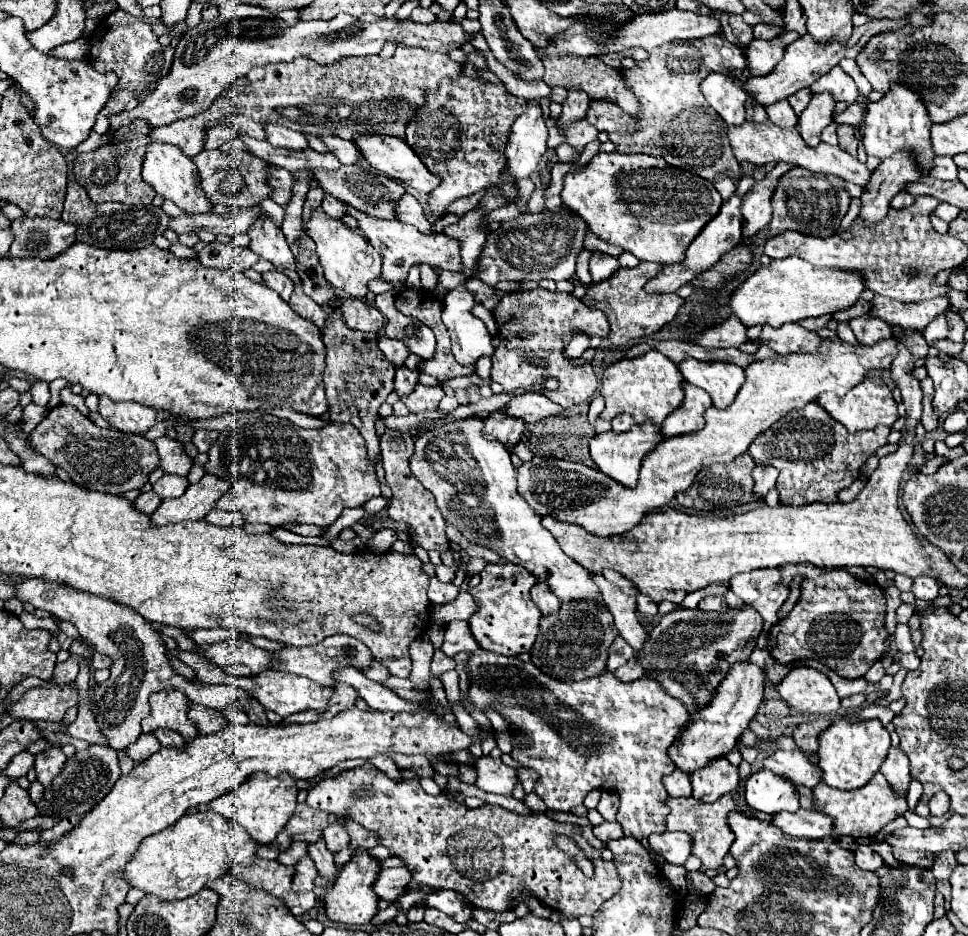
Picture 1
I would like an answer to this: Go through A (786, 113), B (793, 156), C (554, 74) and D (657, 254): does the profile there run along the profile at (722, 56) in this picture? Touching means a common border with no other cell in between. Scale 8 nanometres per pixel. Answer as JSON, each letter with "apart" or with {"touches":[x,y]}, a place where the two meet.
{"A":"apart","B":{"touches":[731,147]},"C":{"touches":[632,91]},"D":{"touches":[691,171]}}

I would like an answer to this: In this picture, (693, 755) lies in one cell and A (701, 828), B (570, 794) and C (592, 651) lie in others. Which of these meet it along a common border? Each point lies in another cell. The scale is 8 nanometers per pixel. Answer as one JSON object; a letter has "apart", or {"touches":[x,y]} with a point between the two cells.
{"A":"apart","B":{"touches":[673,741]},"C":"apart"}

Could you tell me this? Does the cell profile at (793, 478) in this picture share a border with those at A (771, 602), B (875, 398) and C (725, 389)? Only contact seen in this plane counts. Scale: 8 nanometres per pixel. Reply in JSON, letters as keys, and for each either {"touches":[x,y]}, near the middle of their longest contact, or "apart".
{"A":"apart","B":{"touches":[844,425]},"C":"apart"}

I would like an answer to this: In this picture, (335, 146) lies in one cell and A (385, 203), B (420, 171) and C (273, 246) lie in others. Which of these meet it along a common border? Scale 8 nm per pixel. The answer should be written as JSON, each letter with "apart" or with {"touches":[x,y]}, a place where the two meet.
{"A":{"touches":[350,164]},"B":{"touches":[356,148]},"C":"apart"}

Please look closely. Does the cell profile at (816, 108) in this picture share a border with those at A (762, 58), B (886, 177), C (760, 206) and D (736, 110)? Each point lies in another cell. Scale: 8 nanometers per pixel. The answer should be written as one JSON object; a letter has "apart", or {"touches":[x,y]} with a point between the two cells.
{"A":"apart","B":"apart","C":"apart","D":"apart"}

